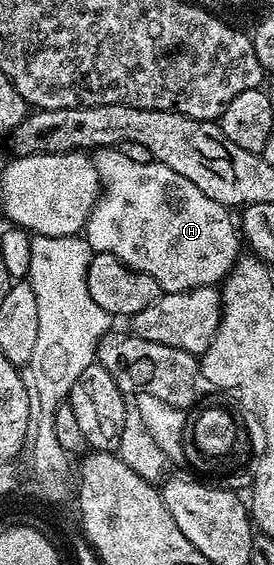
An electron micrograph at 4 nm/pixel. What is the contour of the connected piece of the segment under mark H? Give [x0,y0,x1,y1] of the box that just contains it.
[83,149,243,293]

